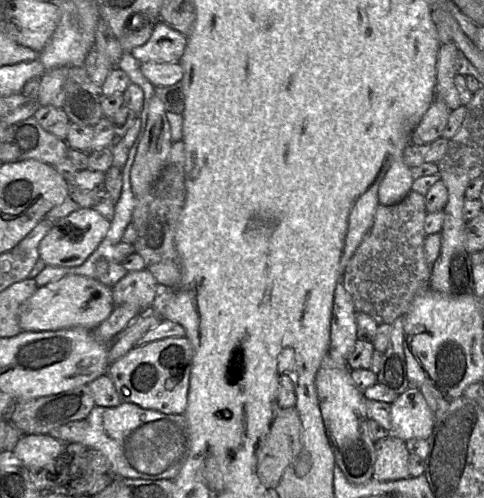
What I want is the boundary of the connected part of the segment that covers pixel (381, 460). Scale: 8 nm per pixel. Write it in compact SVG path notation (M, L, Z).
M392 434L375 442L373 478L382 482L409 478L408 457L406 442Z

